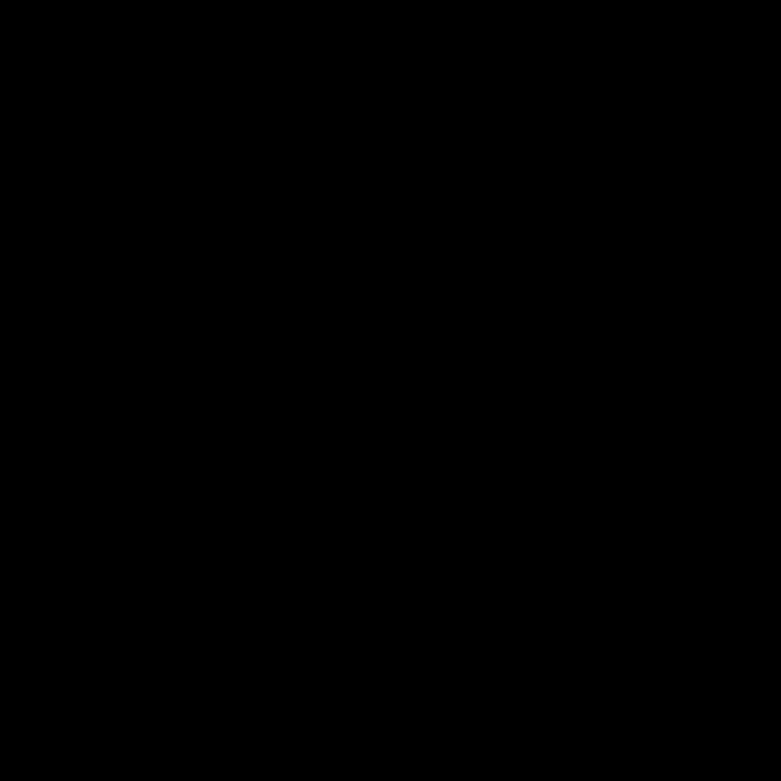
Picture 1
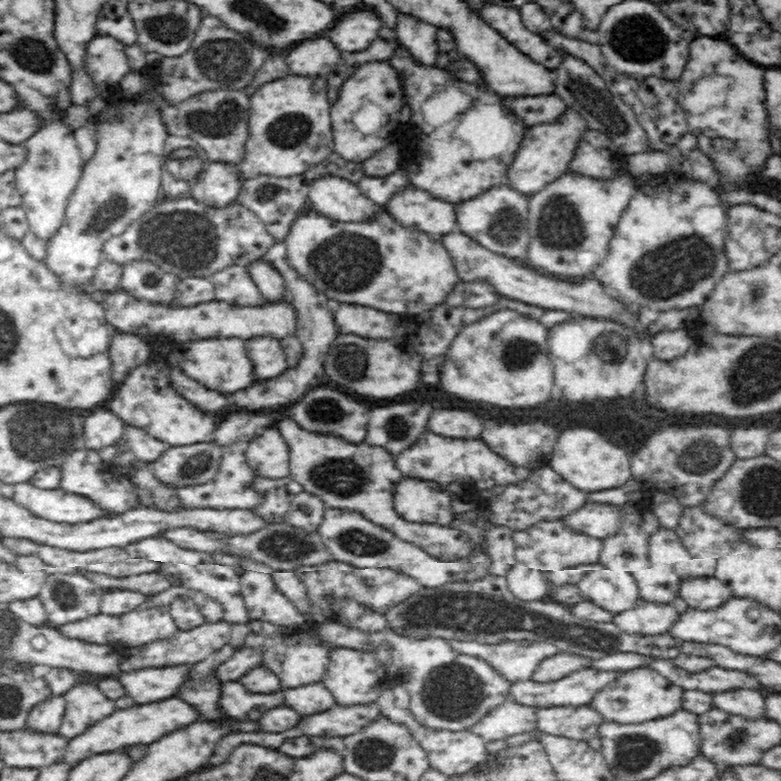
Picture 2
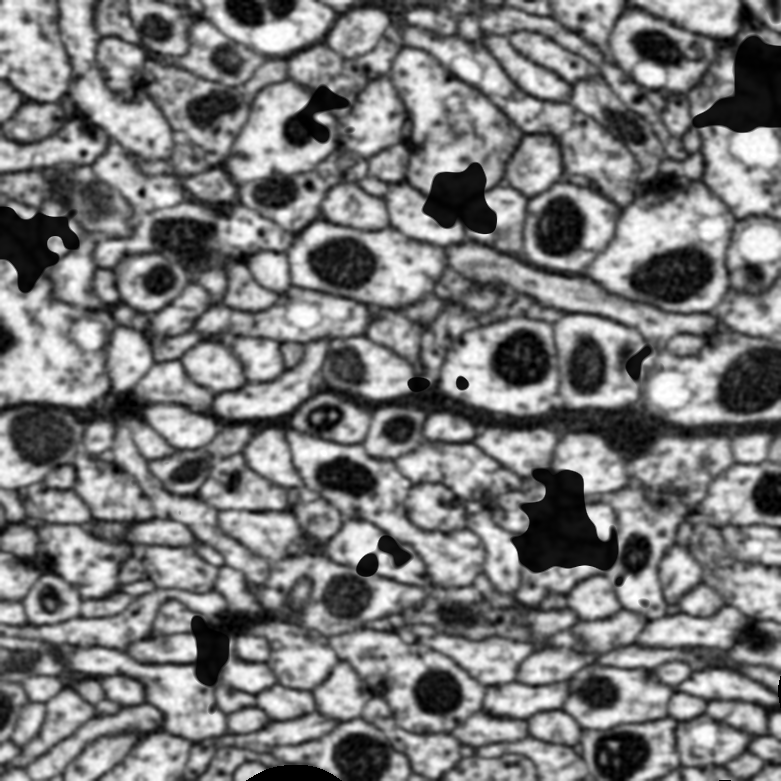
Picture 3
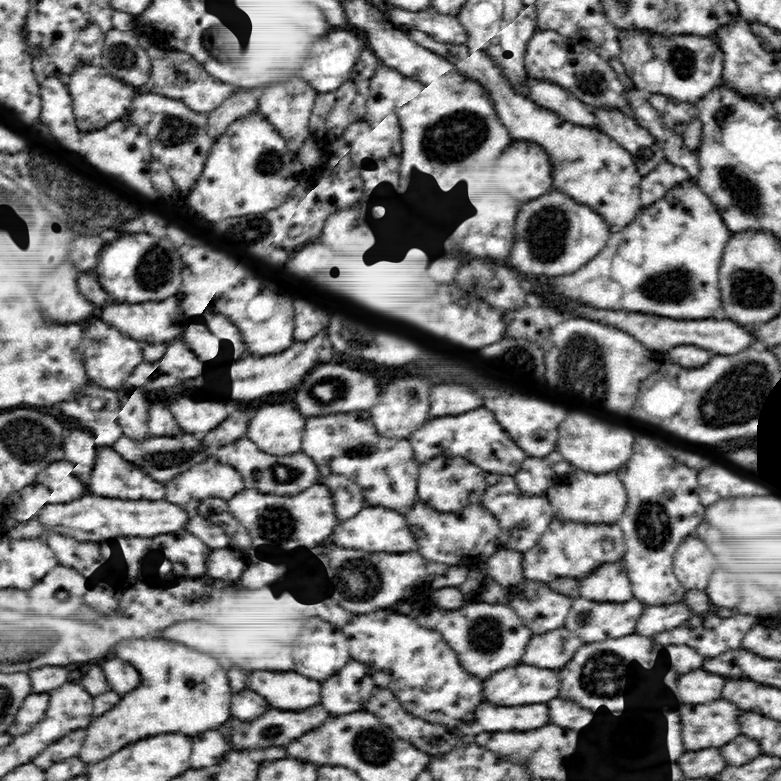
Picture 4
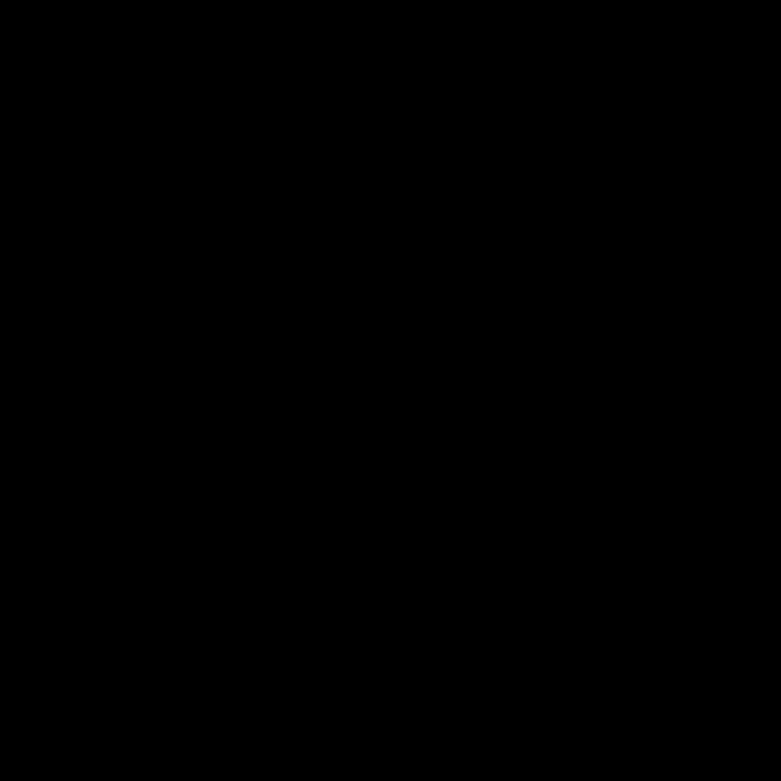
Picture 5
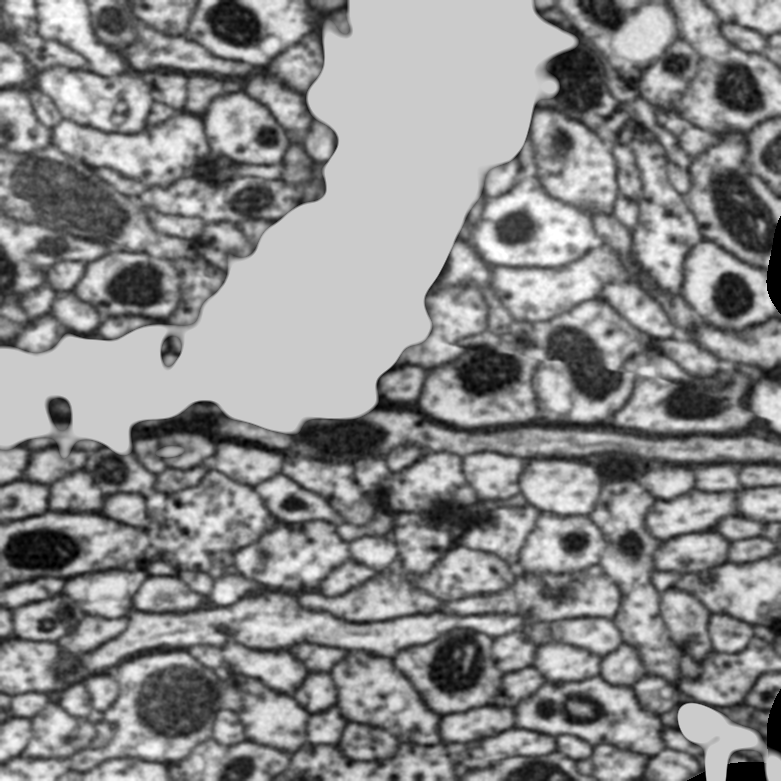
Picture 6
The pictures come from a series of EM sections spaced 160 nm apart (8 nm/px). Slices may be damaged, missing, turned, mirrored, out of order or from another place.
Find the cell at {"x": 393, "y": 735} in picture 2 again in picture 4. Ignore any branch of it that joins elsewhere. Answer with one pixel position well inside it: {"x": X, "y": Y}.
{"x": 387, "y": 764}

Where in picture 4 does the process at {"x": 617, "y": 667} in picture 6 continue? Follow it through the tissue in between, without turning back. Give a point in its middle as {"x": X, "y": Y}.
{"x": 658, "y": 619}

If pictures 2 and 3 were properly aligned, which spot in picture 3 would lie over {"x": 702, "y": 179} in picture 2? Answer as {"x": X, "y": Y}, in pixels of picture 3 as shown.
{"x": 714, "y": 179}

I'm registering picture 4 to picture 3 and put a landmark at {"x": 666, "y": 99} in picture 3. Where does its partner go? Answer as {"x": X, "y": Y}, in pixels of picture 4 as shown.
{"x": 671, "y": 99}

